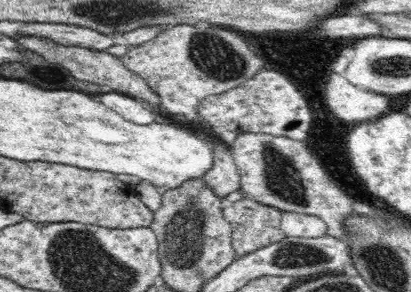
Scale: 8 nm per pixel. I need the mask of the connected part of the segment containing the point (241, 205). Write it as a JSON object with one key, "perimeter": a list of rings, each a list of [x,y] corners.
{"perimeter":[[[244,198],[223,212],[233,229],[232,244],[238,257],[248,256],[285,238],[279,209]]]}

